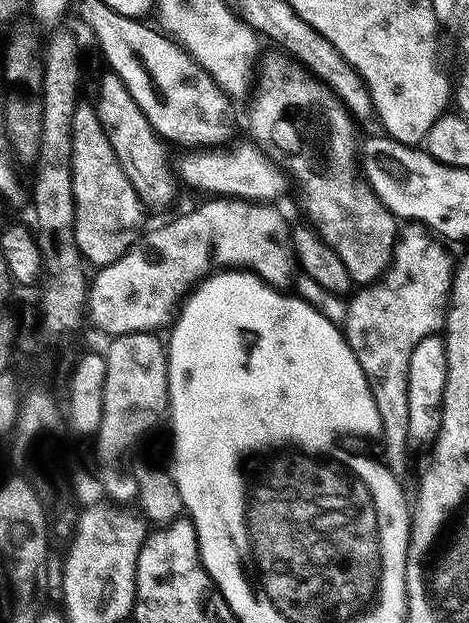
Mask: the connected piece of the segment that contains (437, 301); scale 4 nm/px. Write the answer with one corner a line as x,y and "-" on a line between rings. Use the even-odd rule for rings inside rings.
419,224
405,227
396,239
392,265
383,278
361,285
347,299
348,317
342,323
342,333
366,376
382,420
382,461
397,476
404,476
408,470
408,434
410,438
413,420
408,395
410,352
418,348
418,340
443,331
448,293
452,290
451,269
439,268
439,256
429,252
433,241
429,231

